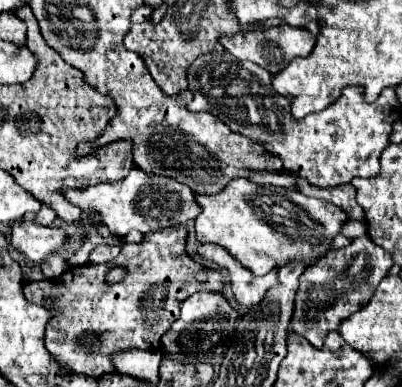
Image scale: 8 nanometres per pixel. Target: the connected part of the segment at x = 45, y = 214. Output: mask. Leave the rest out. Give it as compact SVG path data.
M42 206L42 210L38 212L38 214L26 214L24 216L24 220L36 220L36 222L40 222L40 224L44 224L44 226L50 226L54 220L56 220L56 212L50 208L50 206Z

